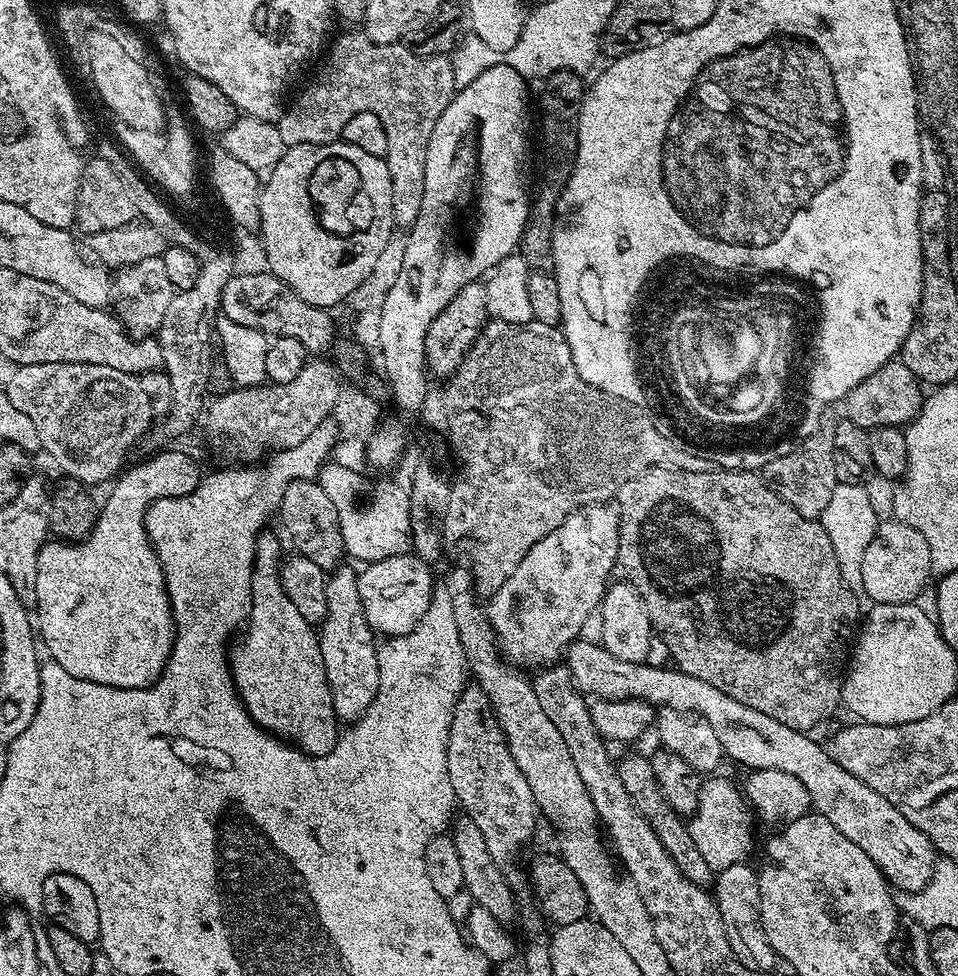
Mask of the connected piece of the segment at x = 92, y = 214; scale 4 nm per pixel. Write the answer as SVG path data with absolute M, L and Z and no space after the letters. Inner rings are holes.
M99 158L89 159L84 165L78 186L75 227L81 228L84 234L95 234L102 230L114 230L138 222L143 214L150 216L152 220L158 220L158 216L168 216L172 208L170 206L162 208L164 200L158 194L150 196L142 188L145 182L144 178L124 179L123 174L110 166L110 163Z

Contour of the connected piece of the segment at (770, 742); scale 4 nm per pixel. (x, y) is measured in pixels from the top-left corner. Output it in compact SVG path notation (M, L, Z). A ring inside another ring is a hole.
M584 639L573 640L566 649L566 667L572 671L572 680L581 692L592 698L606 694L606 700L645 700L653 706L694 712L706 718L714 734L718 734L718 742L724 747L729 761L737 760L748 770L785 771L798 778L809 791L811 807L834 822L850 842L866 850L893 889L921 892L928 885L938 863L938 853L930 838L926 838L926 834L922 834L922 830L911 824L894 805L886 802L878 790L866 786L862 778L854 778L850 770L842 770L831 751L811 740L808 732L782 726L782 722L758 714L758 710L750 710L750 706L742 706L742 702L734 702L730 694L722 694L718 686L710 686L710 682L702 682L702 678L694 678L672 666L655 668L652 662L626 662L614 658L614 654L595 639Z

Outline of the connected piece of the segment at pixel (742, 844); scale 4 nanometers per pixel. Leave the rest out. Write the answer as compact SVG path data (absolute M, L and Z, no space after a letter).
M707 777L700 785L698 806L694 815L687 821L688 833L694 846L702 853L702 858L713 872L729 866L745 863L754 844L754 836L750 828L752 812L741 792L726 778Z

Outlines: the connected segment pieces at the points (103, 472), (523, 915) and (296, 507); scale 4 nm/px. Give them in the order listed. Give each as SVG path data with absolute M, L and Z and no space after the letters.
M82 362L22 364L11 370L12 377L6 385L10 402L14 402L14 406L30 418L30 422L34 422L43 451L48 451L56 459L57 466L64 471L63 475L81 484L95 486L103 480L111 481L125 467L128 451L147 434L154 421L150 398L146 390L142 390L140 376L131 372L114 370L114 366L94 366Z
M465 687L456 700L448 731L446 770L450 774L457 805L478 826L490 858L497 863L498 870L502 871L515 894L517 921L524 934L536 934L538 928L547 928L547 921L536 907L527 869L517 864L518 854L536 826L536 799L526 774L518 770L518 762L514 762L514 754L510 754L510 746L486 694L478 687Z
M317 479L295 480L286 486L286 494L282 494L282 502L278 509L278 517L284 523L284 532L299 555L310 558L314 566L331 570L339 568L346 553L343 544L342 530L339 526L339 512L330 502L329 495L322 490Z

